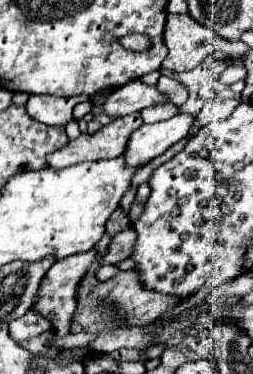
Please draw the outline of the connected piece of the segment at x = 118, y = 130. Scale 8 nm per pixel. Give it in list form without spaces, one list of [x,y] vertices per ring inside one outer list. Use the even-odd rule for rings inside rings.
[[[141,113],[119,117],[109,125],[103,125],[97,133],[83,133],[75,141],[67,143],[63,149],[51,153],[47,157],[49,167],[61,169],[67,165],[83,163],[83,161],[99,161],[113,159],[123,155],[127,149],[127,141],[135,129],[143,125]]]

